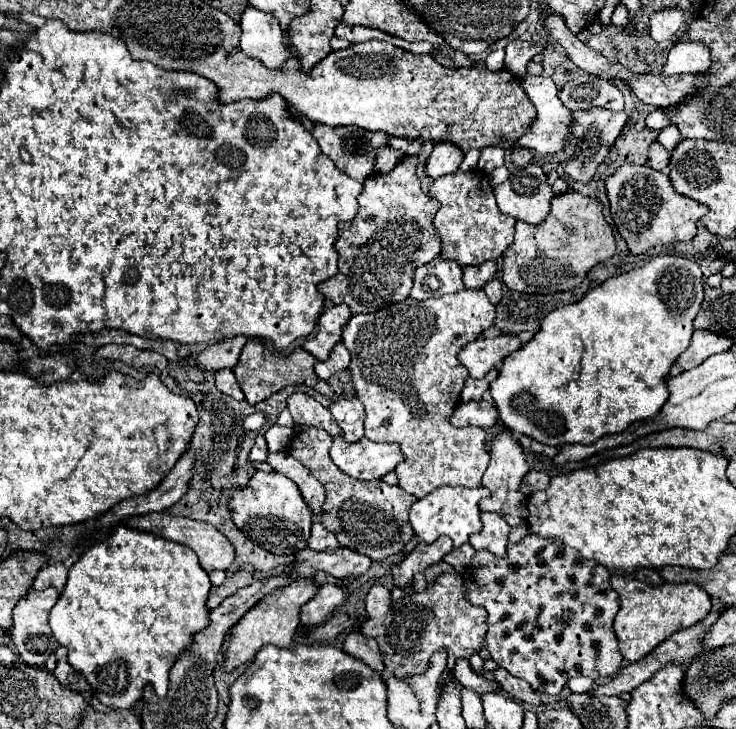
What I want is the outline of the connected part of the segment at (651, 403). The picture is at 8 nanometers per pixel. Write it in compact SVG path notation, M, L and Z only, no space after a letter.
M660 255L660 257L650 259L646 265L638 267L638 269L632 269L628 273L622 273L622 275L606 279L598 287L590 289L580 301L554 309L552 313L548 313L540 321L538 333L534 333L534 337L528 343L524 343L518 351L510 353L504 359L504 365L502 365L498 377L490 383L490 395L492 395L492 399L494 399L496 407L498 407L502 425L512 429L512 431L516 431L516 433L528 435L528 437L532 437L532 439L536 439L536 441L540 441L544 445L560 447L564 443L590 445L592 441L600 439L602 435L622 433L634 421L650 419L652 415L656 415L660 411L660 407L666 401L666 395L668 395L668 389L664 385L666 375L668 375L672 363L676 361L676 357L690 345L690 337L692 337L692 331L694 331L692 329L692 321L694 321L694 317L696 317L698 309L700 309L700 303L702 303L702 271L700 271L698 263L694 259L682 257L682 255Z

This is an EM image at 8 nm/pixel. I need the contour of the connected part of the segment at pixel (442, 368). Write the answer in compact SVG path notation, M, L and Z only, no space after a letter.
M464 289L440 299L416 301L408 297L376 313L352 315L342 327L342 341L352 353L350 373L356 397L366 407L366 437L372 441L400 443L406 459L400 467L396 467L398 485L418 499L442 485L480 487L480 479L490 461L490 455L486 451L486 433L478 427L456 429L448 423L448 415L452 415L452 407L456 407L456 403L460 401L460 391L466 379L464 367L460 367L456 353L466 343L478 339L484 329L492 327L492 319L494 305L488 301L484 291Z

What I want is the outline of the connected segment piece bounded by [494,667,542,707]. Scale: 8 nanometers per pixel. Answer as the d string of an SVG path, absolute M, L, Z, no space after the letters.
M498 667L498 669L494 671L494 679L496 679L496 683L498 683L504 691L508 691L508 693L510 693L512 697L516 697L518 701L528 703L530 707L542 703L538 691L534 691L534 689L532 689L528 683L524 683L522 679L512 677L504 667Z

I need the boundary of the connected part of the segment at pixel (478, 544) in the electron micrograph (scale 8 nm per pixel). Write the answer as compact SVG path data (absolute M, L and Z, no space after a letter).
M482 513L484 529L470 537L470 545L474 549L486 549L496 557L504 557L510 525L498 513Z

